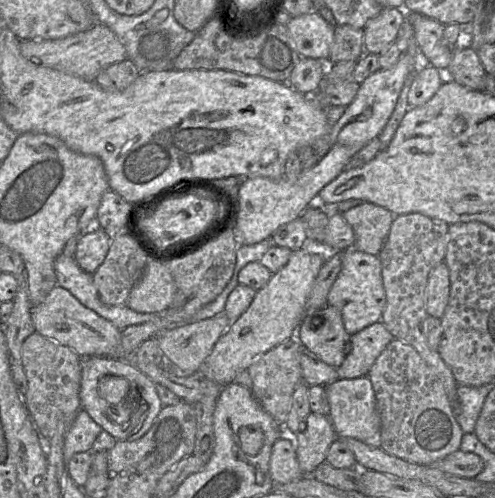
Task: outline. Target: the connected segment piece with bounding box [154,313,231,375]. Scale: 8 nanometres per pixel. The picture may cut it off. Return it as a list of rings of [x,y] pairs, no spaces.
[[[225,313],[160,333],[157,338],[164,359],[185,375],[197,374],[217,340],[230,326]]]

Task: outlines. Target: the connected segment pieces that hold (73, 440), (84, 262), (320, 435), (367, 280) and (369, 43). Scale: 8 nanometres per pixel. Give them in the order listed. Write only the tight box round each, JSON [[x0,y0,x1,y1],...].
[[63,409,103,466],[74,225,111,274],[292,412,338,476],[327,248,386,335],[364,8,407,55]]

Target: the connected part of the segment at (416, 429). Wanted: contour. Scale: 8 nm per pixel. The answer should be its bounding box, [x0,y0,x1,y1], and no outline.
[368,338,463,465]

